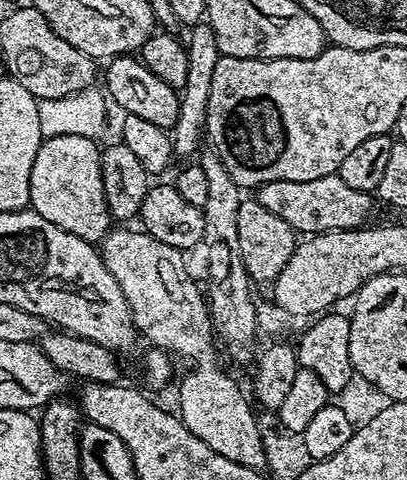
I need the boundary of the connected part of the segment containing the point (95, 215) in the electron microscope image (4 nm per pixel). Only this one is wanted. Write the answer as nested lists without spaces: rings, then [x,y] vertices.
[[[81,134],[46,137],[37,150],[37,158],[33,158],[33,170],[29,174],[29,207],[32,212],[41,214],[41,218],[53,222],[53,226],[61,226],[61,230],[69,230],[69,234],[77,234],[77,238],[99,242],[112,227],[113,217],[107,208],[105,186],[101,178],[101,148],[95,144],[98,143],[92,137]]]

